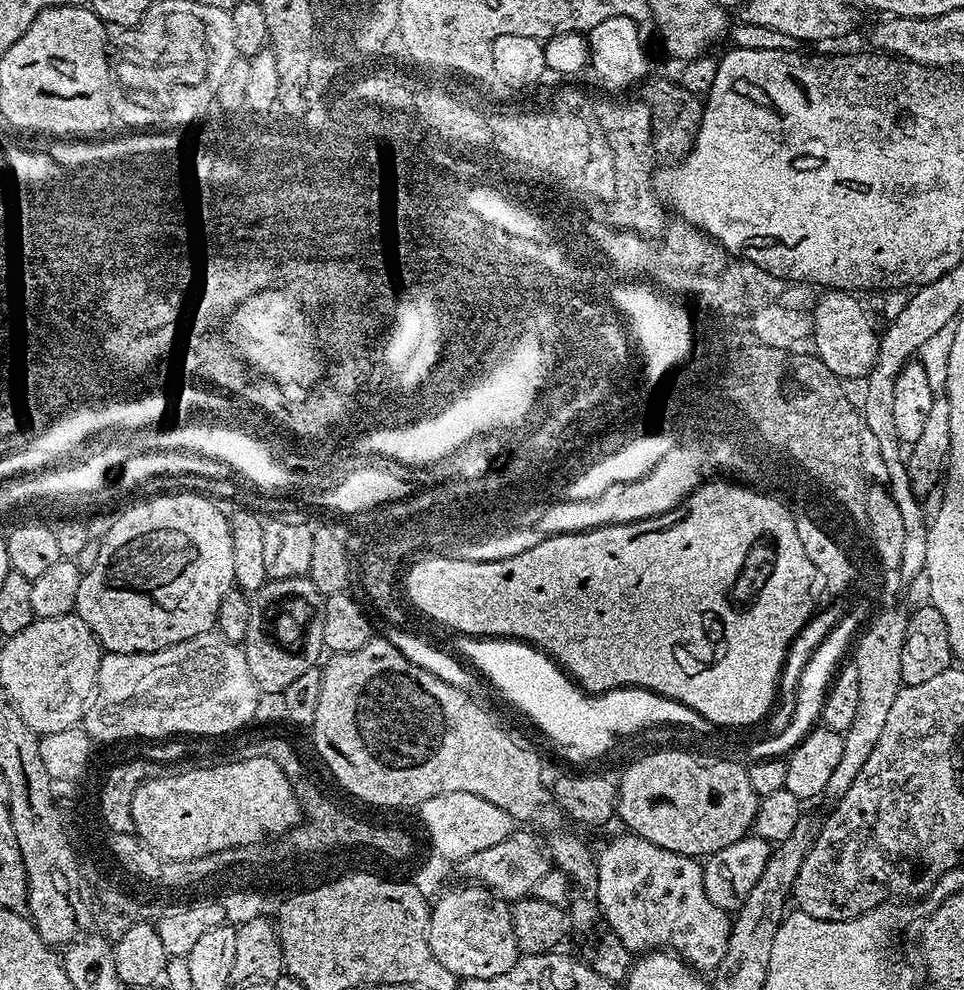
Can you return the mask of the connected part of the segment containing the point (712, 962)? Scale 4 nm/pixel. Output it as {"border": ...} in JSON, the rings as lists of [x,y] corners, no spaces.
{"border":[[[623,834],[624,836],[616,836],[601,852],[595,857],[596,862],[596,903],[598,905],[599,915],[608,923],[607,931],[620,940],[622,946],[631,954],[651,954],[657,950],[674,950],[678,956],[689,968],[701,973],[715,973],[718,962],[722,962],[722,954],[726,954],[726,942],[730,938],[730,930],[732,929],[733,917],[727,911],[720,909],[718,906],[710,902],[707,897],[706,888],[703,886],[704,869],[701,861],[694,856],[680,856],[677,852],[670,850],[662,850],[662,846],[654,846],[654,842],[646,842],[646,838],[634,836],[631,834]]]}

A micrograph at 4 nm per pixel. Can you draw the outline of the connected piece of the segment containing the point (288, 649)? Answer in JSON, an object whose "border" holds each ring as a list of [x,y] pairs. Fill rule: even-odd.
{"border":[[[307,576],[269,580],[255,593],[250,630],[246,630],[242,647],[246,666],[250,666],[250,674],[254,674],[261,693],[283,694],[294,678],[321,663],[326,652],[322,638],[323,617],[324,598]],[[296,588],[304,589],[299,592]]]}

